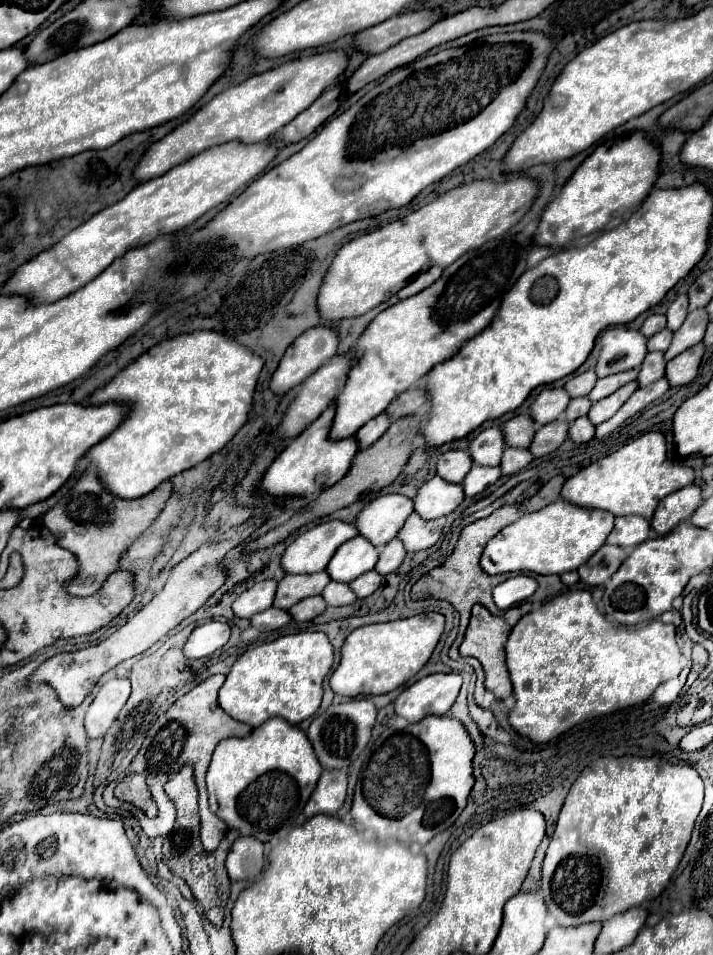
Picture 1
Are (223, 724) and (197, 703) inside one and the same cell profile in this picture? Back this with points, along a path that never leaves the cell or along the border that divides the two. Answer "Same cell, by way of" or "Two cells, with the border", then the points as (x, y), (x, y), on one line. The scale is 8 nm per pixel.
Same cell, by way of (219, 722)

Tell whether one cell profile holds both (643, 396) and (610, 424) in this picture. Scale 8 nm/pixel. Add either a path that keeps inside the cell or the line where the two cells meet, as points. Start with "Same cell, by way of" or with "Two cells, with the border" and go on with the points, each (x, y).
Same cell, by way of (629, 410)

